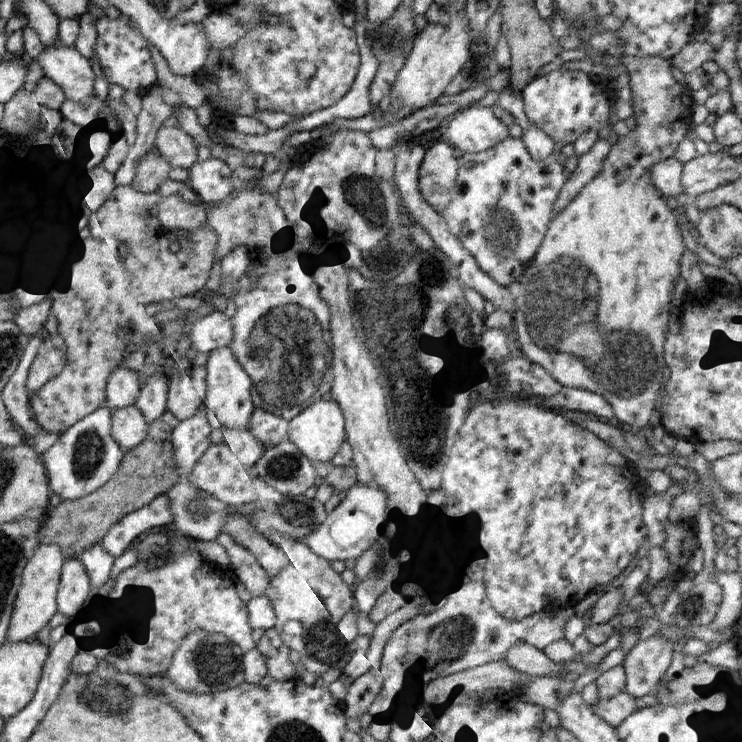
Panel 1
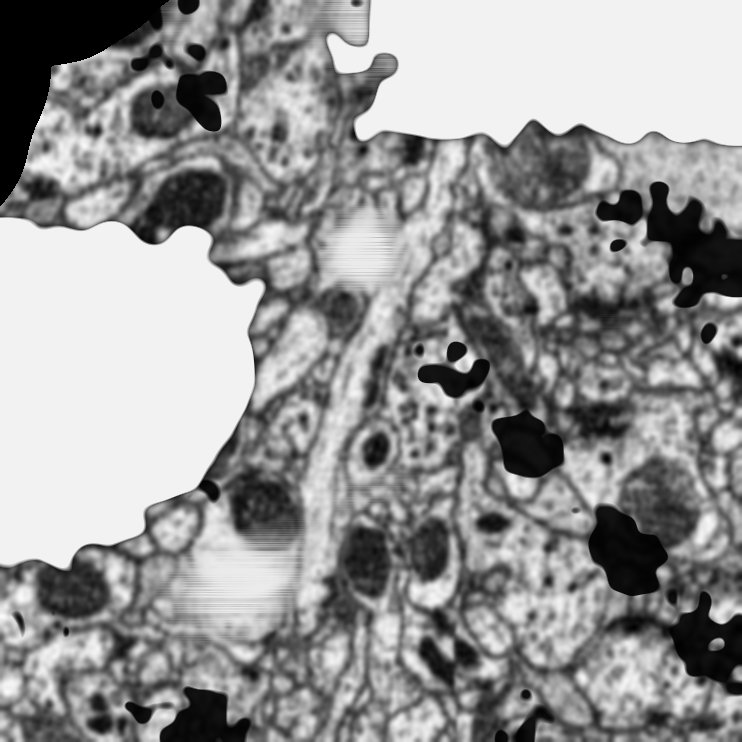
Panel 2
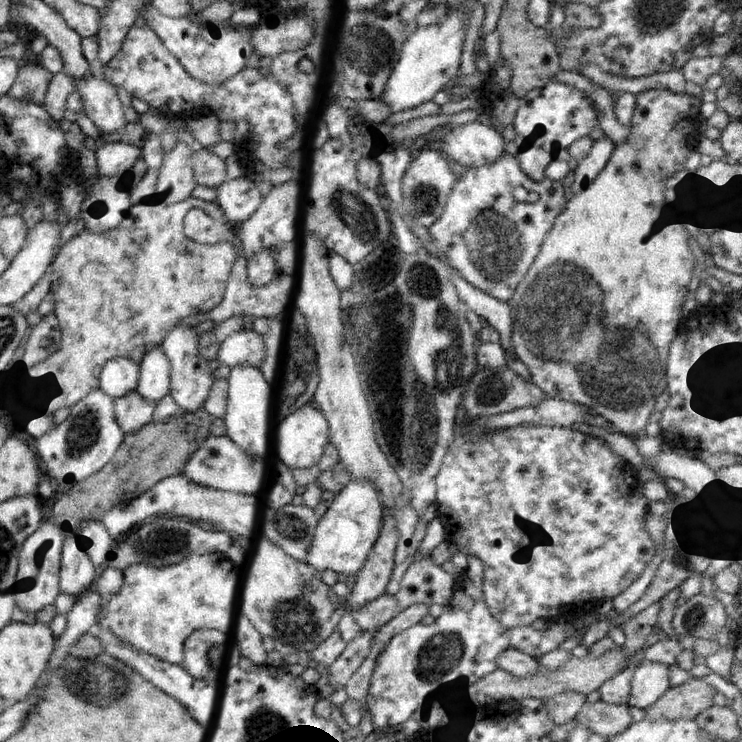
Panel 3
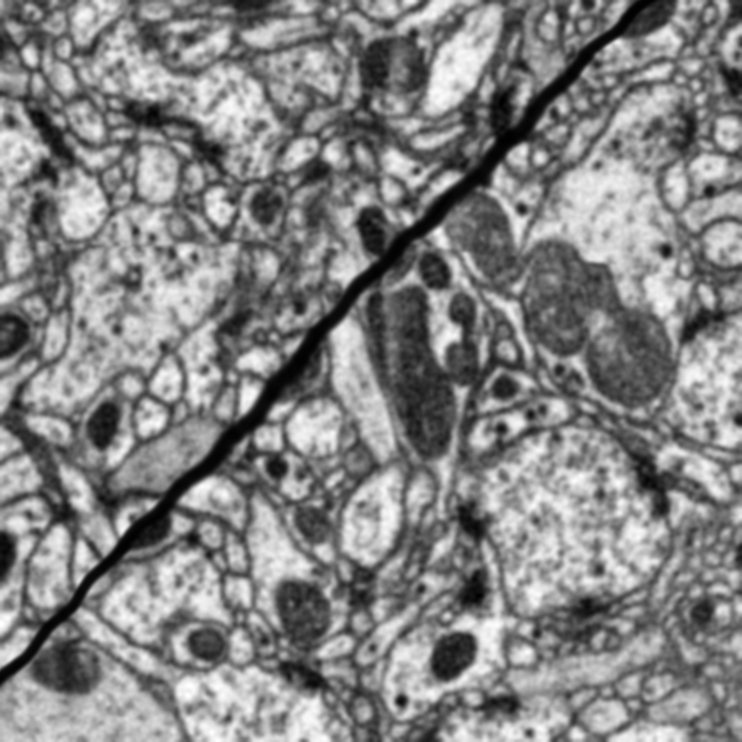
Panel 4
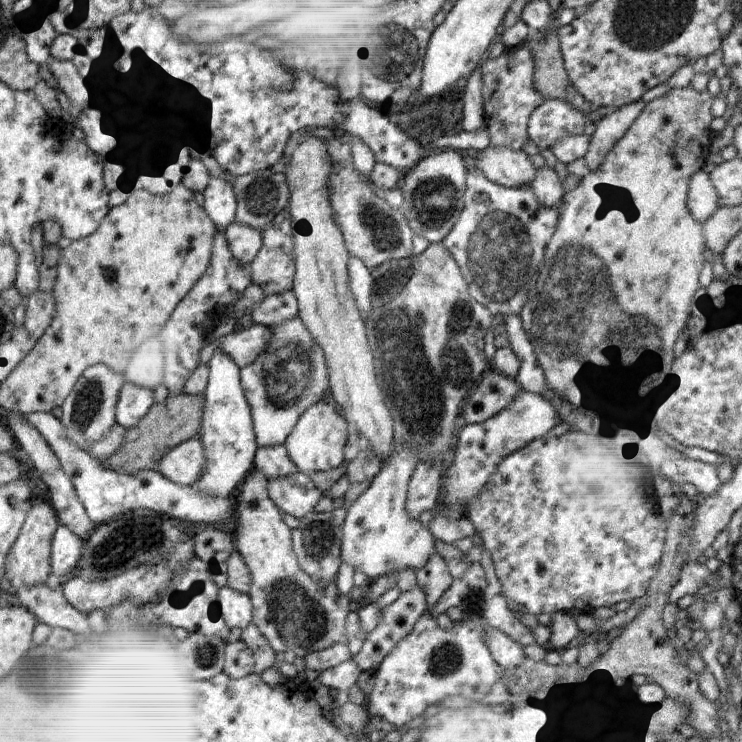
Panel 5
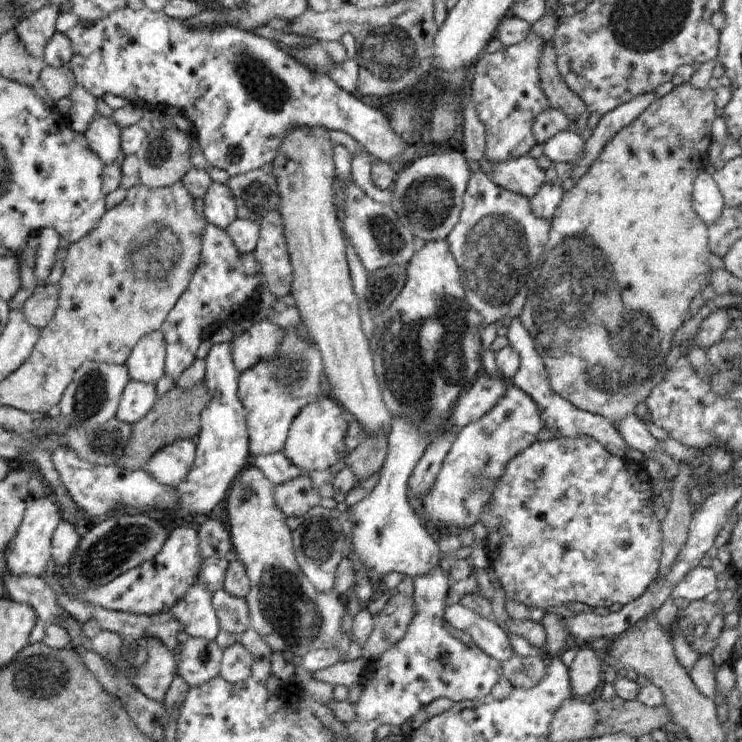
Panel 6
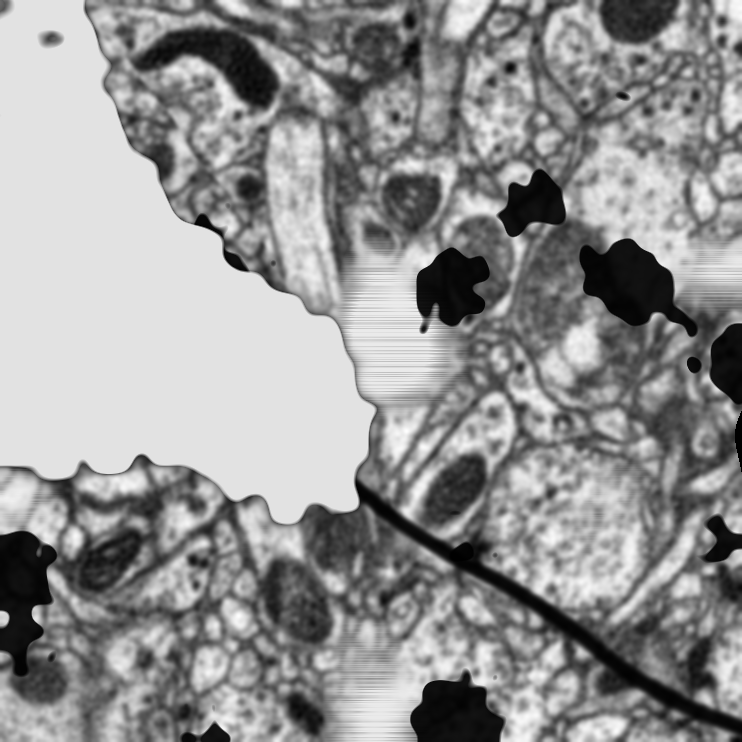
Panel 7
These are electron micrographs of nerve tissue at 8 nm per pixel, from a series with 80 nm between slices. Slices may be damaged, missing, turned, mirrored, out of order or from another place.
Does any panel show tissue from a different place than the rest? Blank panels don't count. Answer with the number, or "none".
2

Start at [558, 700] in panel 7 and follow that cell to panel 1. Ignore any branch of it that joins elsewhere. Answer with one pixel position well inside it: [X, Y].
[614, 709]

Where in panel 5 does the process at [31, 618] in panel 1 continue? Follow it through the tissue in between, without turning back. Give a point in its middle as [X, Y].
[28, 563]

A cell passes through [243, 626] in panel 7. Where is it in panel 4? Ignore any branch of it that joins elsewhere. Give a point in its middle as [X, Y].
[238, 591]

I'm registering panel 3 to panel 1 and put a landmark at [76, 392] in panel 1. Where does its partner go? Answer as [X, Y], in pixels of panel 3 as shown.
[72, 379]

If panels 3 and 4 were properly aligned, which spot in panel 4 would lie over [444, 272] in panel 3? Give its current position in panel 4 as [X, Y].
[459, 263]

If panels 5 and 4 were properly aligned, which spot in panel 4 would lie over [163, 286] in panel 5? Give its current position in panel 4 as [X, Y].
[183, 296]

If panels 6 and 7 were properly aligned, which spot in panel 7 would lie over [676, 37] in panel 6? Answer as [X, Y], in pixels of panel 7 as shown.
[668, 29]

